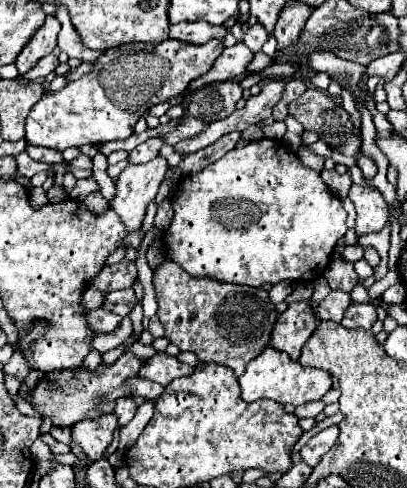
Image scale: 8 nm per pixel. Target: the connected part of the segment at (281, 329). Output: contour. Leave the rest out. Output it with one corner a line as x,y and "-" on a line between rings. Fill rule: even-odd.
309,301
291,303
279,315
269,345
279,349
279,351
289,353
291,359
299,359
301,349
315,327
317,327
317,321
313,317
311,303

